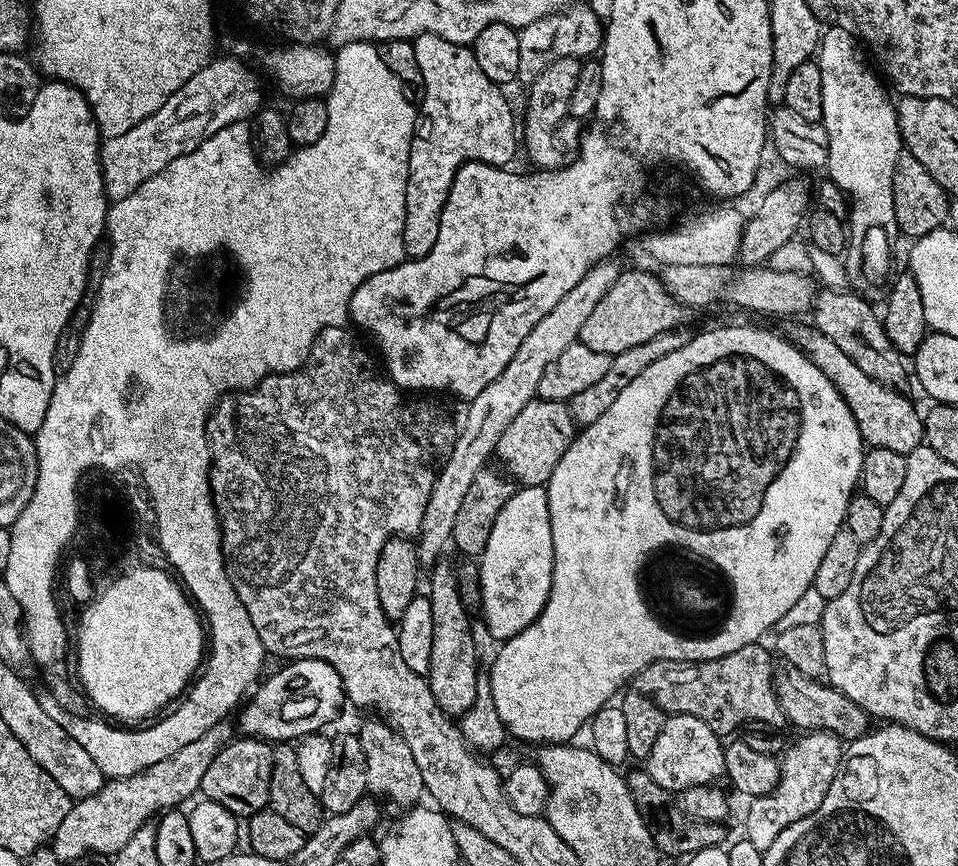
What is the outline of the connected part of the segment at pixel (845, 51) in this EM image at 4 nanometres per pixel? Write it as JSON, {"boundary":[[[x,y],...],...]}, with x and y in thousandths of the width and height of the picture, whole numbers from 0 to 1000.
{"boundary":[[[865,31],[859,38],[854,57],[854,73],[858,81],[858,127],[860,128],[858,142],[864,156],[862,200],[864,199],[863,207],[874,212],[877,219],[887,227],[888,271],[902,273],[898,277],[898,300],[908,313],[914,314],[918,309],[926,307],[927,294],[931,291],[931,277],[927,274],[926,259],[930,260],[935,252],[931,202],[935,195],[935,185],[942,178],[939,147],[932,112],[927,112],[928,103],[921,96],[920,89],[902,75],[902,69],[894,57],[895,43],[888,36],[885,38],[883,33],[873,31]]]}

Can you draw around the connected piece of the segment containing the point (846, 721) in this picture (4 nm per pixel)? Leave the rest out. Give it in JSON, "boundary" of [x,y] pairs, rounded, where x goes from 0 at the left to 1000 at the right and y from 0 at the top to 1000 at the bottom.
{"boundary":[[[830,774],[811,775],[808,781],[812,815],[816,820],[818,831],[827,835],[834,843],[846,845],[865,845],[879,857],[888,857],[906,849],[908,828],[896,815],[896,811],[887,811],[883,801],[851,781],[842,781]]]}

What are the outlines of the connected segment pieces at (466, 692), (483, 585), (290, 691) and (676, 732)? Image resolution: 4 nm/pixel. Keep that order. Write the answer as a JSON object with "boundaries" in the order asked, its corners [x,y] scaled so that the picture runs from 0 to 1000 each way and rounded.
{"boundaries":[[[[456,650],[450,657],[451,680],[445,685],[447,702],[453,704],[453,747],[449,749],[449,774],[445,784],[449,801],[453,801],[453,811],[461,815],[467,827],[479,829],[495,815],[503,771],[497,763],[497,739],[489,726],[491,710],[479,689],[477,657],[463,650]]],[[[564,561],[540,562],[524,589],[520,589],[520,598],[516,598],[516,607],[511,607],[505,636],[499,643],[499,693],[503,699],[503,709],[505,704],[505,721],[518,741],[537,737],[549,727],[549,723],[553,723],[562,709],[566,709],[576,676],[576,644],[571,569]]],[[[327,758],[309,762],[266,793],[251,827],[252,846],[283,858],[302,858],[333,846],[353,827],[361,805],[356,779],[342,764]]],[[[701,824],[696,828],[691,838],[691,848],[683,856],[683,866],[678,866],[674,879],[674,889],[687,908],[691,908],[695,915],[710,917],[720,909],[733,906],[746,906],[756,896],[756,859],[753,851],[747,849],[733,829],[724,829],[720,824]]]]}

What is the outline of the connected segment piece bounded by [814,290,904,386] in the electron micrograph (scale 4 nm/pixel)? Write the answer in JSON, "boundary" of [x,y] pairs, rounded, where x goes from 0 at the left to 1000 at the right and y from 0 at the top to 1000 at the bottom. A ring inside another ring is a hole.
{"boundary":[[[885,335],[857,336],[850,352],[850,376],[855,383],[862,386],[862,390],[866,390],[866,395],[871,395],[871,400],[875,400],[875,404],[879,404],[879,409],[883,409],[883,413],[887,413],[887,418],[891,418],[891,423],[896,423],[896,427],[900,427],[900,432],[904,432],[909,439],[924,446],[942,442],[944,420],[939,416],[943,415],[941,408],[925,390],[920,366],[910,361],[910,356],[904,348],[897,346],[887,338]]]}

